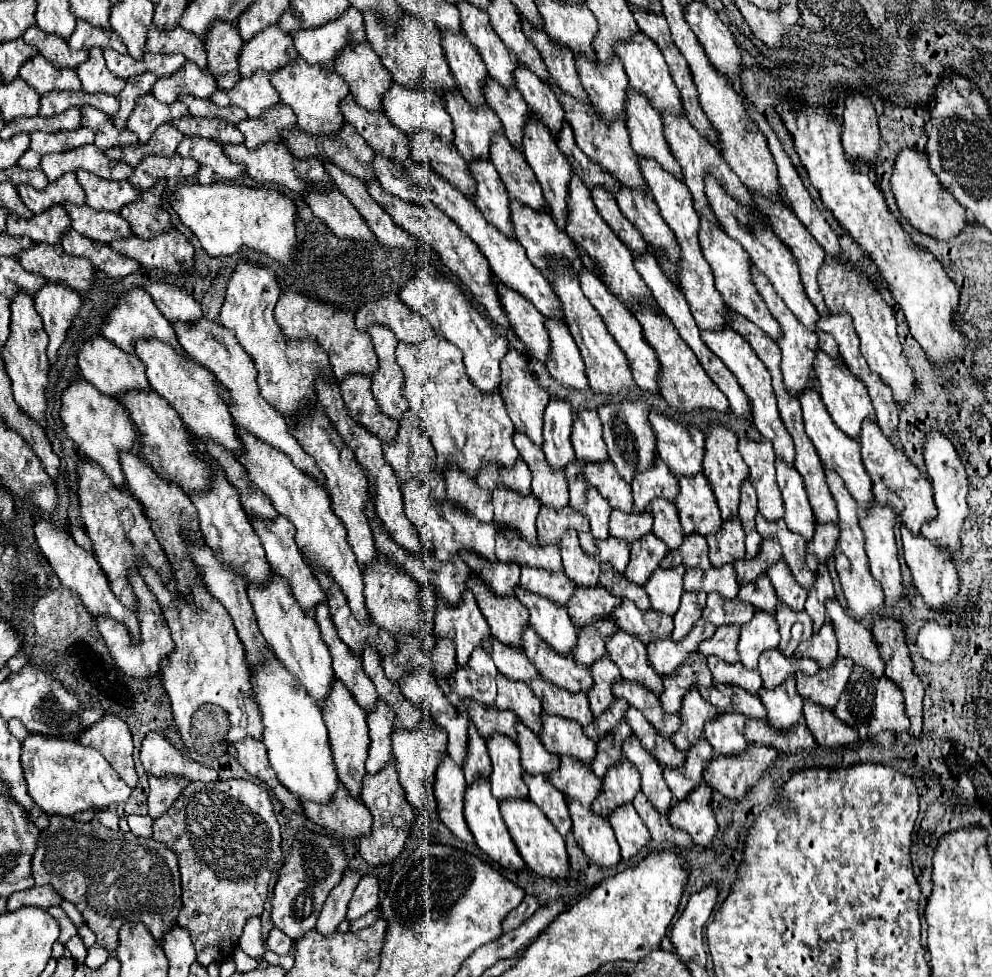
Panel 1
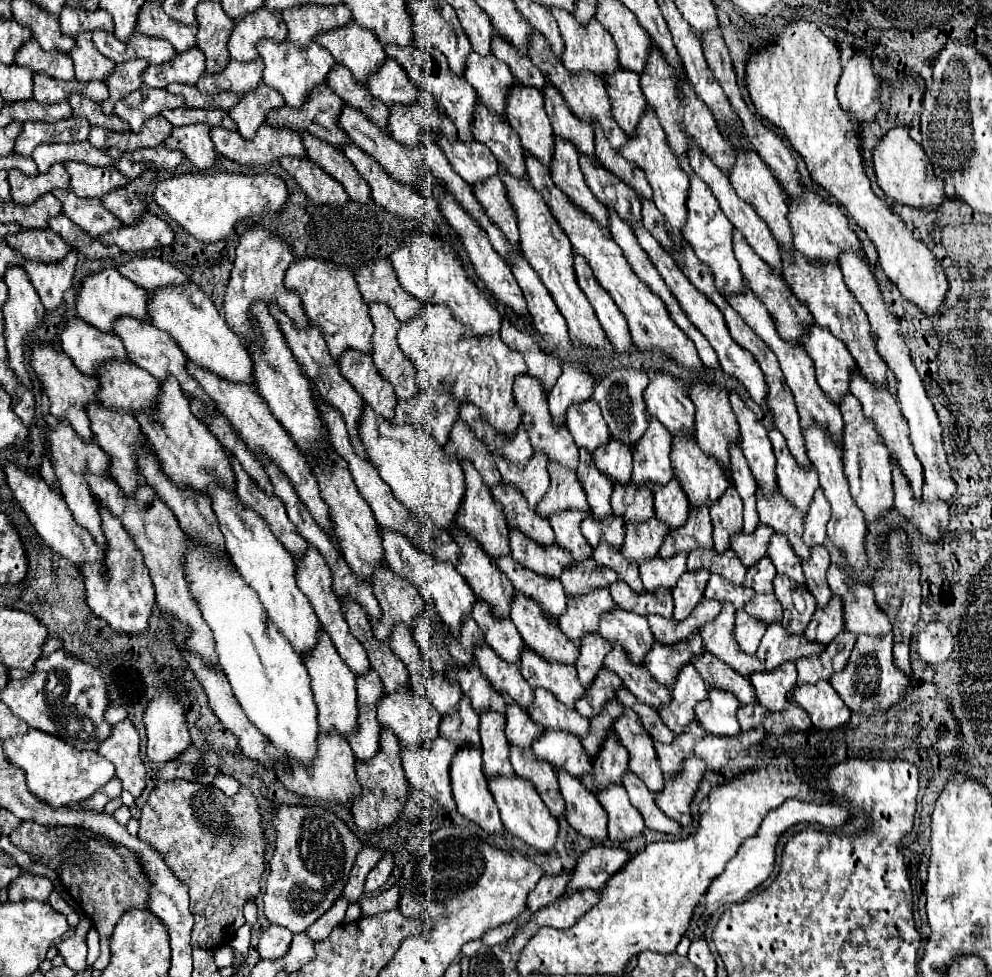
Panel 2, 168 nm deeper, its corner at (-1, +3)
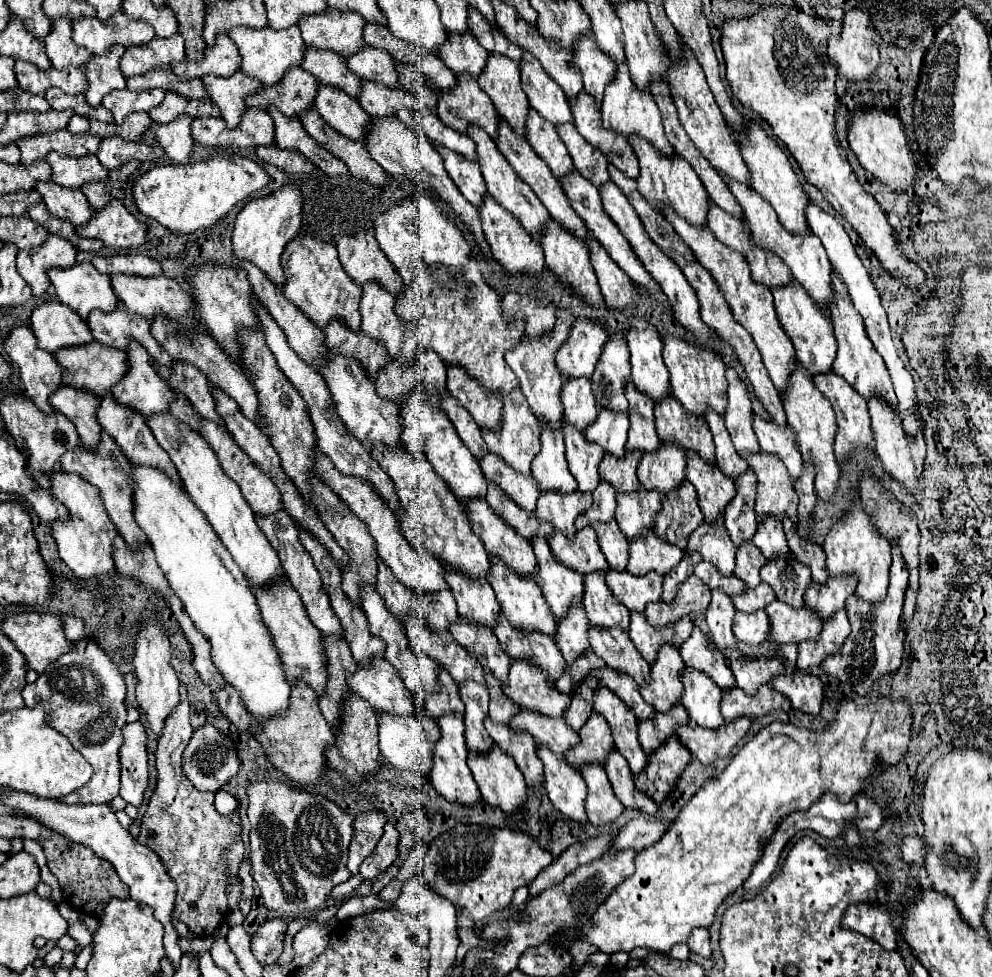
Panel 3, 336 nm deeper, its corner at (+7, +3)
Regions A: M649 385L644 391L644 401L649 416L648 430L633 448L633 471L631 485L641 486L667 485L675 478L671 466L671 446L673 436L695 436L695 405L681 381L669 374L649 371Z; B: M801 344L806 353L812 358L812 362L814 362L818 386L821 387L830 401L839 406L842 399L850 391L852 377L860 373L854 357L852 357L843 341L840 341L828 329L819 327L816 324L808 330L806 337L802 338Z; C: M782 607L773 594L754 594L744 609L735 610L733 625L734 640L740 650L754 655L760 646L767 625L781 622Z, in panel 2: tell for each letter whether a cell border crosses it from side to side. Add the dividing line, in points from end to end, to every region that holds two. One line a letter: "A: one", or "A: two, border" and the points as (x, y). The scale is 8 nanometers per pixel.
A: two, border (649, 416), (653, 416), (672, 436)
B: one
C: two, border (743, 610), (761, 620), (766, 626)

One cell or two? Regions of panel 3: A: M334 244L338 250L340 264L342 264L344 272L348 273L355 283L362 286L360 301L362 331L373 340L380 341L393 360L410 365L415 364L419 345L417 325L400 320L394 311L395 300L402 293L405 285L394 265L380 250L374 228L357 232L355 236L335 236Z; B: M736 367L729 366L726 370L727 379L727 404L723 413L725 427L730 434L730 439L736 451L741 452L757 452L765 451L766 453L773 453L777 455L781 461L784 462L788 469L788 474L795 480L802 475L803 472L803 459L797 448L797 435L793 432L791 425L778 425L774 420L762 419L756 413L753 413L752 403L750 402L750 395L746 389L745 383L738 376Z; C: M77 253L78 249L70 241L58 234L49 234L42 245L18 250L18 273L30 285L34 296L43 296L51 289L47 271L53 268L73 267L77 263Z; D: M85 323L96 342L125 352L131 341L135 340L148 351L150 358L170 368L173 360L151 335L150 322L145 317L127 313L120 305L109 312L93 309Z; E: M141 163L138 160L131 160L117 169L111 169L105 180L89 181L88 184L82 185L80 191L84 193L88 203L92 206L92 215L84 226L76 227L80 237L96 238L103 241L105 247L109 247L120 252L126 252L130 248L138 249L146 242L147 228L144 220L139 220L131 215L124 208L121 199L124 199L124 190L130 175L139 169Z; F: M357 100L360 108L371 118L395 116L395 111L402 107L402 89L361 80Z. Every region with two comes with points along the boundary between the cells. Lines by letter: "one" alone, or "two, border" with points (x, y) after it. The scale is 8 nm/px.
A: two, border (361, 285), (366, 281), (376, 281), (396, 296)
B: two, border (753, 413), (751, 427), (760, 449)
C: one
D: one
E: two, border (120, 200), (112, 198), (101, 208), (92, 210)
F: one

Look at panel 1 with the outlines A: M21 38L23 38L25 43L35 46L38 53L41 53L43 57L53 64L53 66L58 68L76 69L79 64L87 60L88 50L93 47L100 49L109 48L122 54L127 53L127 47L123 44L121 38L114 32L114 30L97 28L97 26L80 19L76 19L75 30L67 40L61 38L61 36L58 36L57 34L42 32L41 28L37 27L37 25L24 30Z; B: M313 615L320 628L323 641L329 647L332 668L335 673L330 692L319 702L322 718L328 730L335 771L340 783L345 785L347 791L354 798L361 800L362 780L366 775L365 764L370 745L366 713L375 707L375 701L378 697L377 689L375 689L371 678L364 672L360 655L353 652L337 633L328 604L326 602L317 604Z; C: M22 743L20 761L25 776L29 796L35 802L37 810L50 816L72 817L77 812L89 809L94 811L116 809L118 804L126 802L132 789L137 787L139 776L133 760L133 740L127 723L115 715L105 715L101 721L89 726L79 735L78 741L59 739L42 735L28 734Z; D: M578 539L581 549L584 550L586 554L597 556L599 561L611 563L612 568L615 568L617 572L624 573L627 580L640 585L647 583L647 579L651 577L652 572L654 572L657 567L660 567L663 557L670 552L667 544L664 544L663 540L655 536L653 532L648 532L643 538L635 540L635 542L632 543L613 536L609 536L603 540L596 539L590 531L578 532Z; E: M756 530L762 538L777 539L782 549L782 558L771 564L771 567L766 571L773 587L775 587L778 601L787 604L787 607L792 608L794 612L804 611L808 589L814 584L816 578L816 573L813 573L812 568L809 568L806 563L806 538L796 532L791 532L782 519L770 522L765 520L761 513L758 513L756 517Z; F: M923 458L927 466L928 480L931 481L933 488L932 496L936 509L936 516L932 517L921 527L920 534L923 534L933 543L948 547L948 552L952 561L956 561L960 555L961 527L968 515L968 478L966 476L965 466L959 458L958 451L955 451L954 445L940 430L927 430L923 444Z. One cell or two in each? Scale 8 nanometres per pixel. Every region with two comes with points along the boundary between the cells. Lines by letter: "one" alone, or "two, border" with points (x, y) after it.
A: two, border (67, 40), (67, 45), (72, 49), (85, 49), (87, 51)
B: two, border (335, 677), (344, 684), (354, 697), (355, 702), (365, 713)
C: two, border (77, 741), (94, 747), (131, 789)
D: two, border (630, 543), (628, 563), (624, 572)
E: two, border (783, 557), (794, 578), (807, 589)
F: one

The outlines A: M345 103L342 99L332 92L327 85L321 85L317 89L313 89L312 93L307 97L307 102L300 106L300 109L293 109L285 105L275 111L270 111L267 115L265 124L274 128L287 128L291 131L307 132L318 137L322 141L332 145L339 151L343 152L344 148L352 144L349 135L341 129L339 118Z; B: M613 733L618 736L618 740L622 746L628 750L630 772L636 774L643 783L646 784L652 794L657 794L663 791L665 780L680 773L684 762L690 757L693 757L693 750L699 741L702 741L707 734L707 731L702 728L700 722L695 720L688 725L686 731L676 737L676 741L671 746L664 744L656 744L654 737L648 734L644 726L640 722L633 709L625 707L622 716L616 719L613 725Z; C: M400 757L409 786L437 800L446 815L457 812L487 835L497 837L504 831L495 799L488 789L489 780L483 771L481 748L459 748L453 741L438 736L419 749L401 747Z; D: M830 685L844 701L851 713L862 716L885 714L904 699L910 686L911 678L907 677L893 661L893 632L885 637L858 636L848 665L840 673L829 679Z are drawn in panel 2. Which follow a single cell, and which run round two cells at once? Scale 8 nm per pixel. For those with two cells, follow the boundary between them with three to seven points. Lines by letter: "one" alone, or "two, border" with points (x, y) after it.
A: one
B: two, border (656, 744), (654, 747), (659, 767), (666, 778)
C: two, border (459, 748), (452, 757), (449, 766), (451, 795), (457, 811)
D: one

